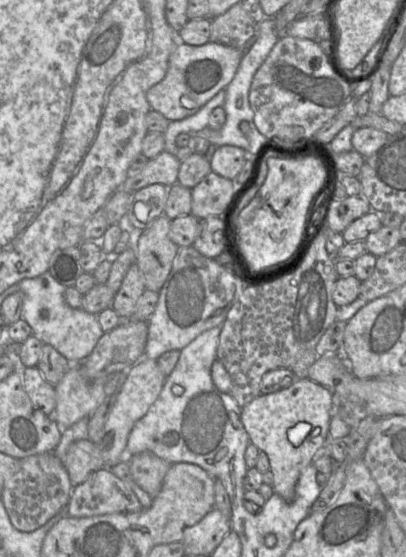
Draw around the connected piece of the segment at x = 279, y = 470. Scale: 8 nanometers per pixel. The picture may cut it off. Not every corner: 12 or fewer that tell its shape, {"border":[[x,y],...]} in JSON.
{"border":[[310,380],[259,395],[241,421],[295,498],[330,441],[333,393]]}

